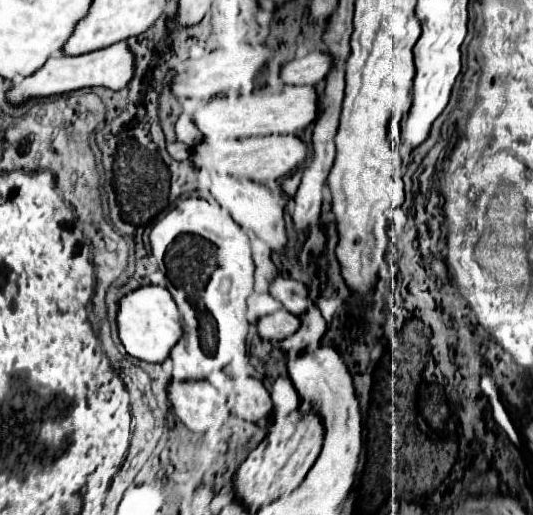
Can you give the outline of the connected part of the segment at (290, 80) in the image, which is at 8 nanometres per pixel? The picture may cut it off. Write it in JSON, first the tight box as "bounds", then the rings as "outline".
{"bounds":[280,51,330,85],"outline":[[[310,51],[304,57],[296,57],[280,67],[280,79],[286,85],[316,85],[326,77],[330,67],[330,55],[320,51]]]}

